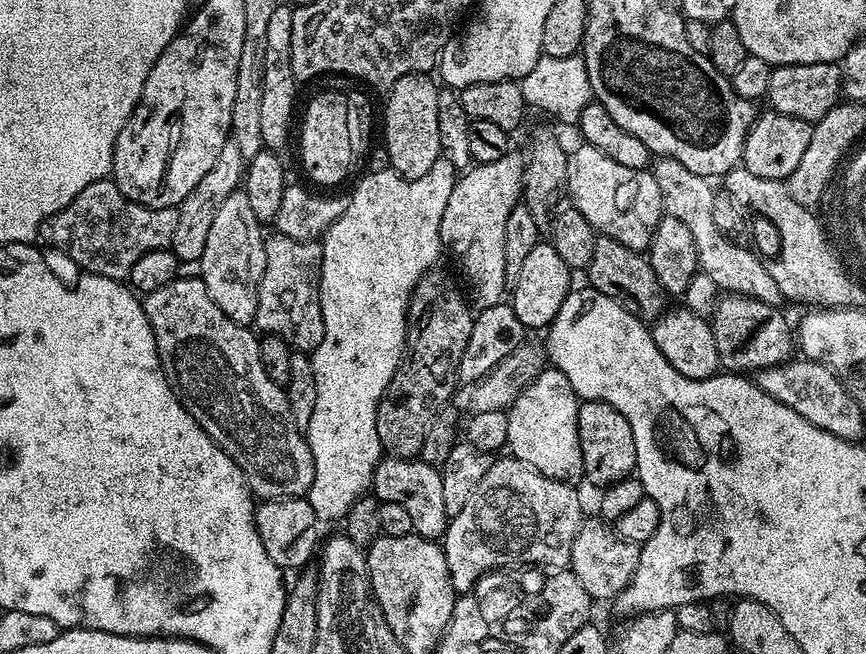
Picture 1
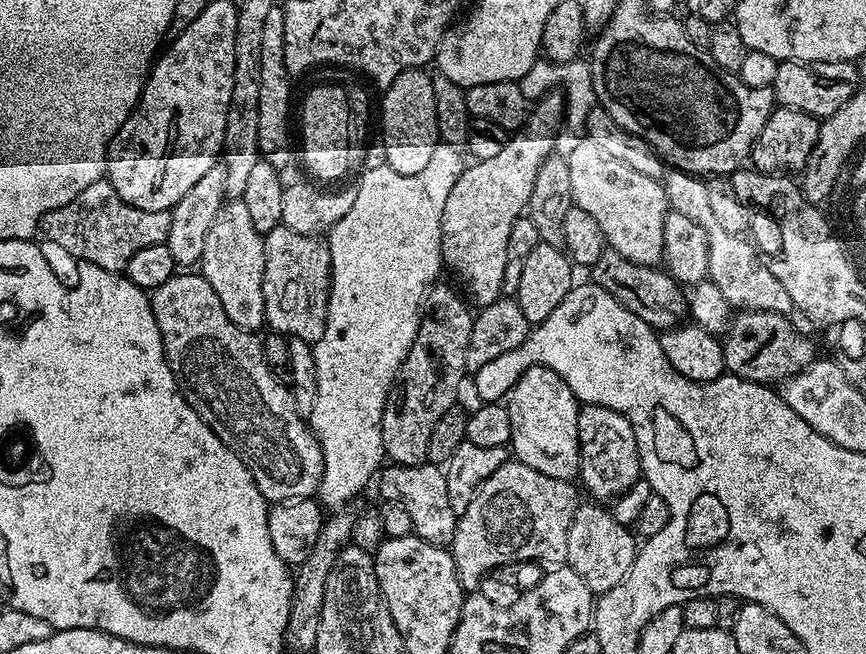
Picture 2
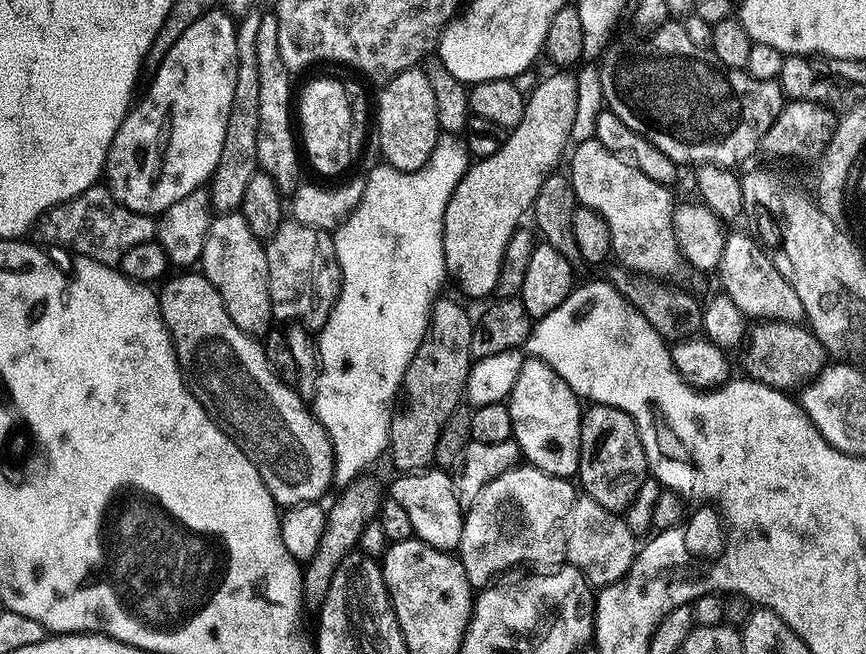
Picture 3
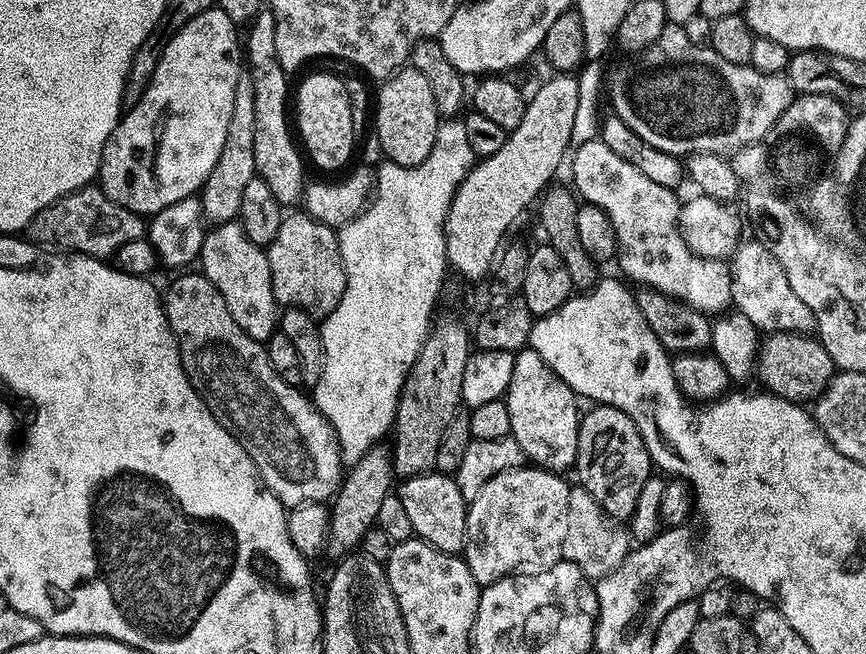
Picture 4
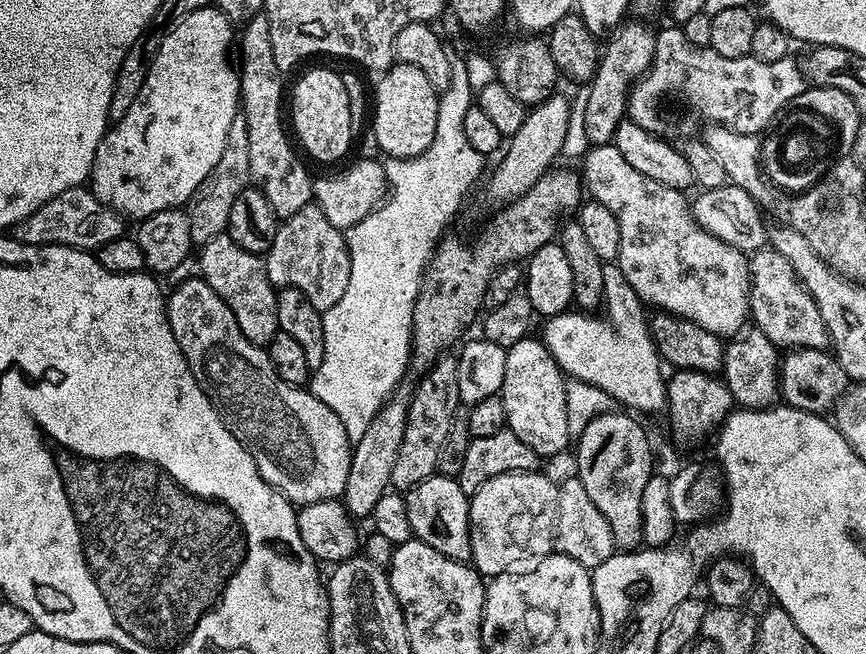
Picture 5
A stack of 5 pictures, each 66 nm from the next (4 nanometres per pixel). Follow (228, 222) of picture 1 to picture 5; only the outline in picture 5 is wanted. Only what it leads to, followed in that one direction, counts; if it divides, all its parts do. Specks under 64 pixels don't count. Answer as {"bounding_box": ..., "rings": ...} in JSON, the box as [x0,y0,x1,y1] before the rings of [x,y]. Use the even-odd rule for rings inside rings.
{"bounding_box":[199,234,280,346],"rings":[[[221,234],[210,238],[199,249],[199,275],[216,291],[218,298],[230,306],[238,322],[238,330],[251,344],[267,346],[280,331],[276,309],[277,289],[270,282],[264,260],[257,253],[242,250],[234,238]]]}

